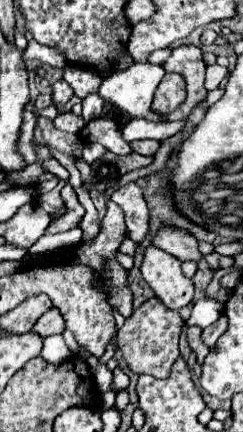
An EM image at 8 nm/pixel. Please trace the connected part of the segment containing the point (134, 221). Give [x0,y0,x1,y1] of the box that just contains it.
[111,183,149,243]

